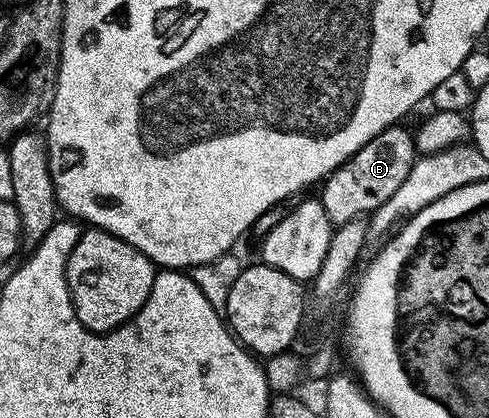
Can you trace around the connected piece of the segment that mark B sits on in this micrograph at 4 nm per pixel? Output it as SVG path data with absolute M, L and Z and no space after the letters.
M394 124L388 130L382 130L324 179L319 200L330 222L356 222L362 216L370 215L381 204L387 203L399 191L419 157L414 135L403 127L404 125Z

